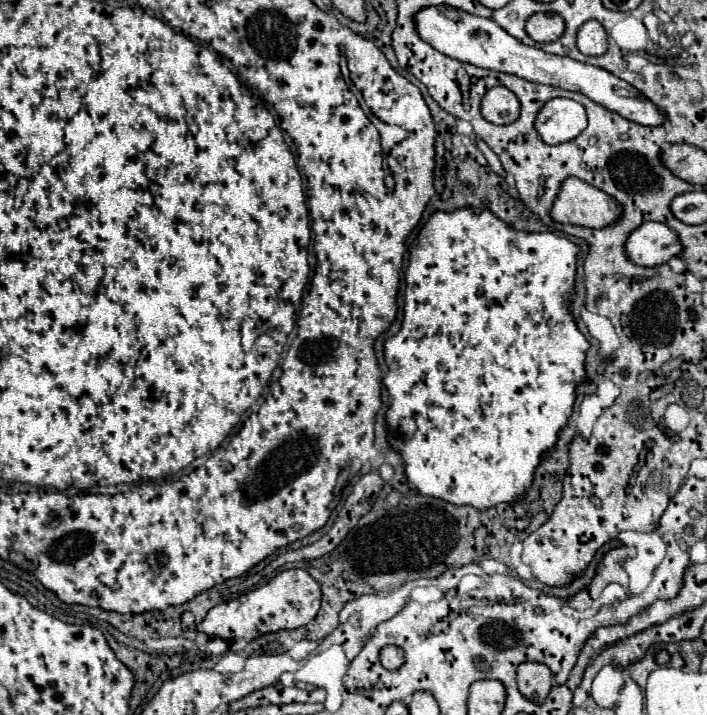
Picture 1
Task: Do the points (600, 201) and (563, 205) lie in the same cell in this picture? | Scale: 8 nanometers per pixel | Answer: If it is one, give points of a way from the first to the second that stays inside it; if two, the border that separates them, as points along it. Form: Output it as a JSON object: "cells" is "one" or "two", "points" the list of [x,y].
{"cells":"one","points":[[581,205]]}

